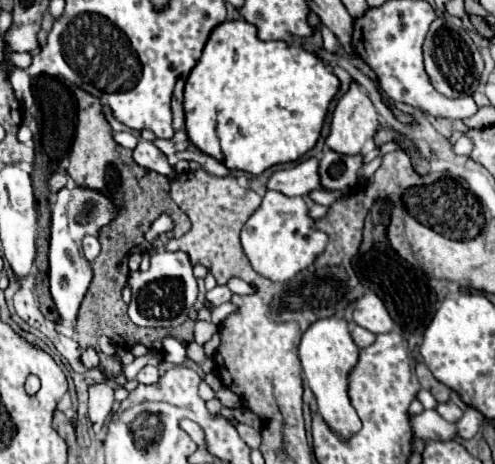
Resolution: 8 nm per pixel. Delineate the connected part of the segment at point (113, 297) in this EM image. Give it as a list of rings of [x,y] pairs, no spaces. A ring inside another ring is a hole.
[[[81,87],[73,89],[77,105],[79,105],[79,113],[77,113],[77,135],[75,135],[75,143],[71,149],[71,163],[69,163],[69,177],[81,185],[81,187],[93,187],[99,191],[105,191],[105,195],[113,195],[113,199],[117,199],[117,203],[121,203],[123,211],[121,215],[109,223],[109,227],[105,227],[105,231],[101,233],[101,255],[95,259],[93,263],[93,281],[89,285],[89,291],[81,303],[79,315],[77,315],[77,323],[75,323],[75,331],[79,335],[79,345],[81,347],[92,347],[96,350],[100,357],[100,369],[105,371],[105,375],[109,379],[115,379],[115,375],[119,373],[119,365],[111,359],[111,356],[103,354],[98,346],[98,339],[101,335],[107,335],[117,347],[125,347],[129,349],[135,343],[143,343],[145,347],[151,347],[153,351],[161,349],[161,341],[165,335],[175,335],[179,343],[189,345],[193,341],[193,321],[187,319],[183,325],[175,327],[175,329],[153,329],[153,327],[137,327],[129,315],[127,315],[127,305],[121,299],[121,289],[127,283],[127,255],[131,253],[133,247],[141,245],[145,241],[145,233],[149,229],[149,225],[165,211],[175,227],[171,231],[171,237],[181,237],[189,231],[191,223],[189,217],[173,203],[173,199],[169,197],[169,179],[139,167],[133,159],[131,159],[131,151],[121,147],[115,139],[113,139],[113,131],[111,125],[107,123],[105,115],[103,115],[103,105],[97,97],[89,95],[87,91],[83,91]]]

